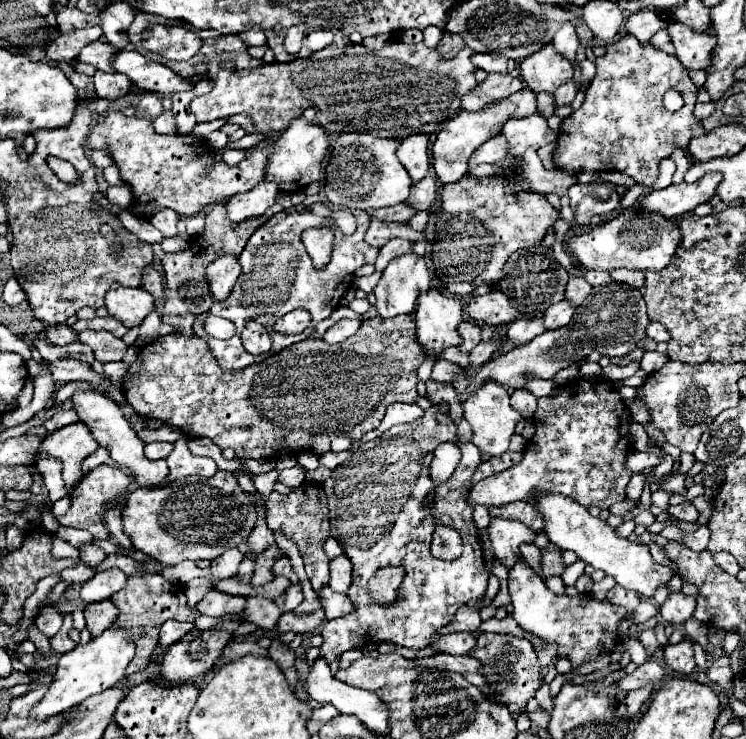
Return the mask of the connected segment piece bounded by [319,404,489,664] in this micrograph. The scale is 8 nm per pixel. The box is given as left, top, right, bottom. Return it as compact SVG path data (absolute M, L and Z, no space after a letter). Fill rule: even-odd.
M437 404L429 406L415 422L393 426L381 438L361 444L351 460L333 470L323 488L329 498L331 536L353 562L353 584L347 596L355 604L355 612L323 624L321 660L331 664L347 650L369 648L369 644L379 642L393 642L413 650L425 648L431 634L447 626L461 606L485 596L489 572L483 560L481 538L473 524L473 510L467 502L471 476L479 464L481 456L475 444L457 442L457 424ZM441 442L455 442L463 458L453 476L437 488L429 480L429 464L433 450ZM431 490L435 510L429 512L425 510L425 496ZM437 524L455 528L463 538L463 554L453 562L437 560L429 554L431 534ZM387 566L405 566L405 577L399 600L391 606L381 606L373 602L367 588L375 572Z

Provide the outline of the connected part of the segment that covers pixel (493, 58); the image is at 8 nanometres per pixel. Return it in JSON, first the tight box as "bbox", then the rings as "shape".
{"bbox":[471,54,507,72],"shape":[[[473,54],[471,62],[485,72],[507,72],[507,58],[503,54]]]}

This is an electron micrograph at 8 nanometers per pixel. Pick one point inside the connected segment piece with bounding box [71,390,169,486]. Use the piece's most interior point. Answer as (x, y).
(109, 428)

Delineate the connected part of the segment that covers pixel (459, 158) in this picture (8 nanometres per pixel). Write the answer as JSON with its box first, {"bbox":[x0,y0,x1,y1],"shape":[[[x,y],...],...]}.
{"bbox":[433,88,537,184],"shape":[[[523,88],[515,94],[511,94],[509,98],[503,98],[479,112],[459,112],[455,118],[451,118],[447,122],[447,126],[437,134],[437,140],[433,142],[433,168],[437,172],[437,178],[443,182],[443,184],[449,184],[449,182],[457,182],[461,180],[465,174],[467,174],[467,168],[469,168],[469,158],[471,154],[483,144],[487,142],[489,138],[497,136],[503,128],[503,124],[511,118],[523,118],[523,116],[531,116],[535,114],[537,108],[535,108],[535,92]]]}

